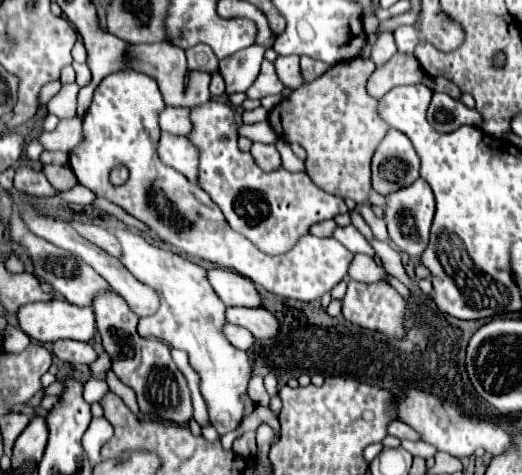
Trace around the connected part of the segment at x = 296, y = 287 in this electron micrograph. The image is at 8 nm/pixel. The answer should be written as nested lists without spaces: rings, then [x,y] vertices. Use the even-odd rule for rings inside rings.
[[[133,70],[107,75],[97,85],[93,103],[83,117],[83,139],[69,153],[69,165],[77,181],[91,189],[97,197],[109,199],[135,219],[149,225],[165,243],[177,247],[179,253],[237,271],[275,295],[313,301],[321,299],[323,293],[331,291],[341,279],[347,277],[347,267],[353,253],[333,237],[319,239],[315,235],[307,235],[299,241],[299,245],[295,245],[295,249],[291,249],[291,253],[271,257],[255,249],[247,237],[235,233],[227,225],[221,209],[199,185],[193,185],[185,175],[173,167],[167,167],[159,159],[159,113],[163,109],[165,101],[155,85],[155,79]],[[117,165],[129,169],[127,183],[119,187],[109,181],[109,173]]]

